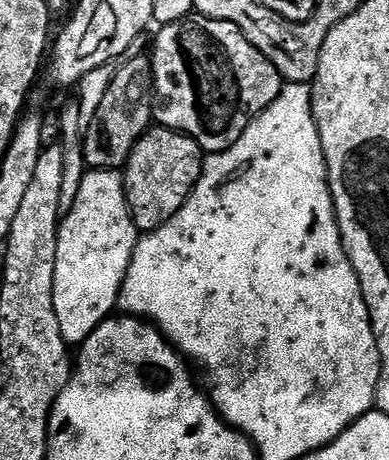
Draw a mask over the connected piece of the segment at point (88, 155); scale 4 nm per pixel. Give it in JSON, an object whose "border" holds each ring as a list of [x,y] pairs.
{"border":[[[142,55],[129,59],[121,64],[123,67],[119,66],[115,70],[112,85],[108,87],[100,109],[96,109],[96,113],[89,116],[82,140],[87,168],[96,171],[118,171],[125,168],[134,146],[151,130],[154,117],[154,65],[147,56],[146,59]]]}

